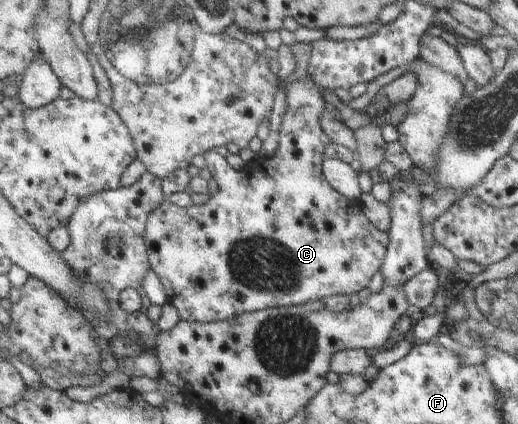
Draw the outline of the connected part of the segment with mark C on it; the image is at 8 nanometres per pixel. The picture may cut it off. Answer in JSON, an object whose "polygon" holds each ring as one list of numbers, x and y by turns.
{"polygon":[[305,78,303,81,301,79,295,79,292,84,289,84,284,87,285,89,285,103,287,106,287,111,285,115,282,118,281,124,280,124,280,140,278,144,278,148,276,149,276,152,270,157,265,158,262,156,259,156,256,160,254,160,249,165,244,165,241,170,235,171,235,167,231,167,231,163,227,163,227,159,223,158,223,155,219,155,217,151,209,150,207,154,204,155,205,160,205,168,209,170,211,175,217,180,218,182,218,192,214,195,211,195,208,199,208,202,205,204,202,204,200,206,192,206,191,208,181,208,177,205,174,205,173,203,170,203,169,201,165,201,155,212,150,216,150,219,147,221,146,224,146,243,149,245,149,251,148,251,148,259,150,260,150,265,152,266,152,271,156,274,156,277,161,281,161,284,165,287,167,296,169,297,170,301,173,301,175,305,179,305,179,303,183,303,185,305,185,309,177,309,179,311,179,315,181,315,181,319,183,321,193,321,193,322,199,322,199,323,210,323,210,322,219,322,224,320,229,320,232,318,235,318,237,315,242,315,243,313,248,312,257,312,260,310,265,310,268,308,277,308,277,307,284,307,284,306,297,306,297,305,304,305,305,301,311,301,311,300,320,300,326,299,330,296,353,296,354,294,359,293,359,291,363,291,365,287,369,287,371,285,371,281,373,281,373,277,377,275,377,271,382,270,383,263,385,262,387,253,388,253,388,247,390,245,390,235,388,232,381,232,367,217,365,217,365,213,363,213,363,207,359,200,351,200,348,199,345,195,342,195,339,193,339,191,336,191,326,179,326,176,324,175,324,162,326,161,326,150,333,145,332,140,329,136,327,136,327,133,322,129,322,116,324,115,326,109,326,102,323,100,323,95,321,95,320,90,317,88,317,85,315,85,314,81,310,78]]}

